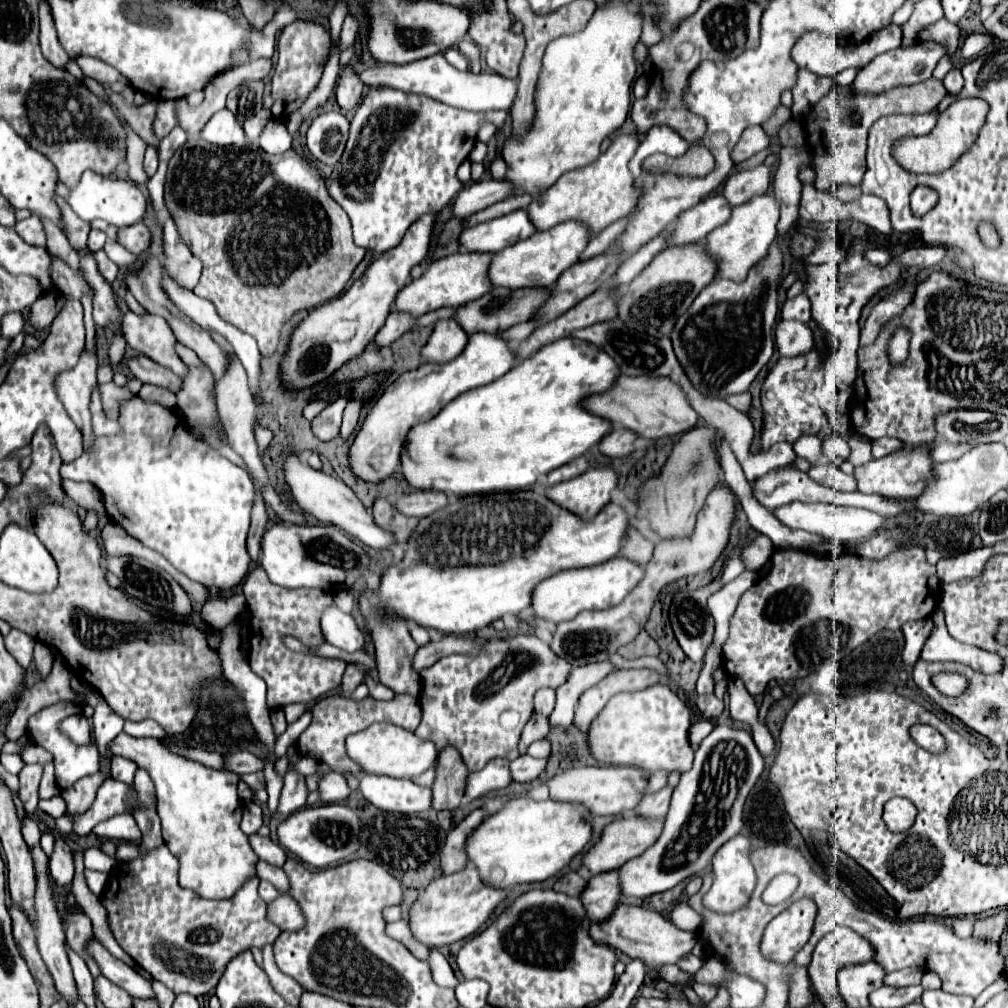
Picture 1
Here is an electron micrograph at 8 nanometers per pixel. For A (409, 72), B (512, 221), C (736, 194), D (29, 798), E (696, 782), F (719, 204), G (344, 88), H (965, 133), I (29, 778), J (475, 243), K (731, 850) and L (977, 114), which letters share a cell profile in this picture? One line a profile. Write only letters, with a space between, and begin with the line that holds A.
A
B J
C
D I
E
F
G
H L
K

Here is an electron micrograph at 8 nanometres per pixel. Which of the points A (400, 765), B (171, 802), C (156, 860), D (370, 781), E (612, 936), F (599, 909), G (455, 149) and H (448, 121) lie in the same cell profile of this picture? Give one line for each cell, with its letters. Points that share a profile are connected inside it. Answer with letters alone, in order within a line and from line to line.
A
B
C
D
E
F
G H

